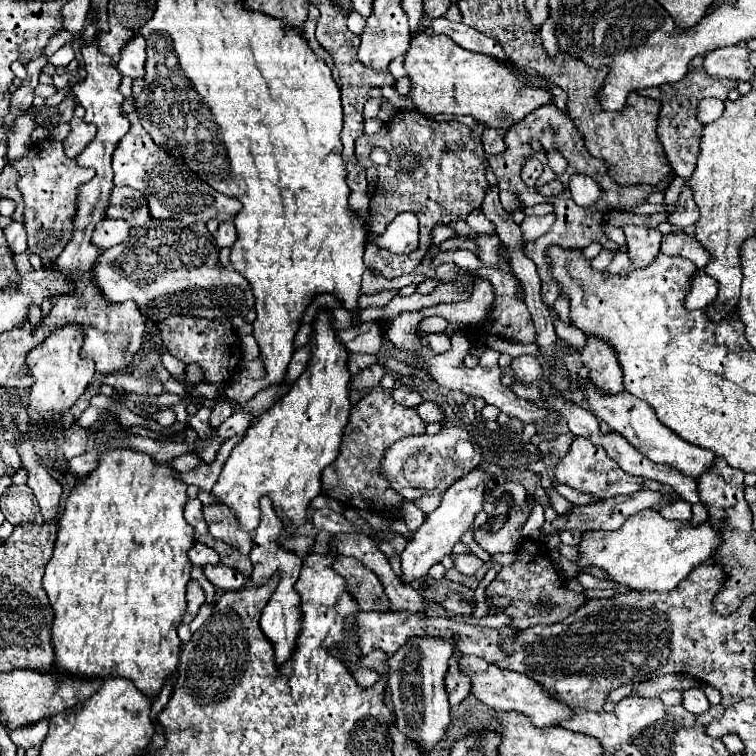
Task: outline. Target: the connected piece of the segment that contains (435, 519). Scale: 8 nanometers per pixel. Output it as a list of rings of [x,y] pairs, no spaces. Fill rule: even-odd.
[[[473,469],[467,477],[455,481],[441,497],[439,507],[425,517],[425,523],[413,533],[411,541],[401,553],[401,581],[413,583],[427,575],[427,571],[439,563],[445,555],[451,553],[453,545],[461,539],[461,535],[473,525],[475,515],[483,509],[485,501],[485,483],[491,479],[489,473],[483,473],[481,469]]]

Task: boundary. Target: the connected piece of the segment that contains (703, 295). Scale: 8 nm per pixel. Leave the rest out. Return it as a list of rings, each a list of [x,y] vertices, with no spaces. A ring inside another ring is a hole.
[[[697,269],[691,275],[691,289],[685,297],[685,309],[705,309],[713,299],[717,297],[717,283],[713,277],[709,277],[705,271]]]

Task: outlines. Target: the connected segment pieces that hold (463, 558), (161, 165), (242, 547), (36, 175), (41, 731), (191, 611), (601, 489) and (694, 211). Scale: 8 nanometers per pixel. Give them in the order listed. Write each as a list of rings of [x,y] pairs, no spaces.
[[[467,553],[467,555],[453,555],[455,559],[455,565],[457,565],[457,571],[461,571],[463,575],[473,575],[479,567],[485,565],[485,561],[481,561],[477,555],[473,553]]]
[[[127,97],[121,103],[121,111],[123,115],[127,115],[131,127],[127,135],[119,141],[119,147],[115,149],[113,155],[113,173],[115,173],[113,183],[117,187],[127,185],[131,189],[143,191],[143,195],[147,195],[149,215],[153,219],[181,219],[183,223],[197,223],[197,221],[207,223],[209,219],[219,219],[223,223],[235,217],[235,213],[241,209],[241,203],[199,181],[199,177],[183,161],[175,159],[173,155],[167,155],[163,147],[153,143],[151,135],[139,123],[137,109],[131,97]]]
[[[205,505],[203,507],[203,519],[209,527],[209,533],[215,539],[221,539],[227,545],[237,547],[241,553],[249,553],[251,551],[251,535],[239,531],[237,521],[231,517],[229,507],[215,507],[215,505]]]
[[[45,139],[29,147],[29,151],[13,161],[13,167],[19,171],[19,191],[25,201],[25,229],[27,229],[27,247],[29,253],[39,255],[43,261],[53,261],[71,239],[71,219],[77,209],[79,187],[95,177],[95,169],[79,167],[75,159],[69,159],[63,151],[61,141]]]
[[[39,721],[31,727],[25,727],[25,729],[17,729],[17,731],[9,731],[11,735],[11,741],[17,745],[17,747],[23,747],[23,749],[29,749],[29,747],[41,747],[41,743],[45,741],[47,737],[47,727],[49,723],[47,721]]]
[[[191,579],[187,585],[187,615],[183,617],[183,623],[191,623],[203,603],[205,603],[205,593],[201,585]]]
[[[583,437],[573,439],[569,453],[559,461],[559,465],[555,469],[555,477],[561,483],[565,483],[565,485],[569,485],[577,491],[591,493],[595,497],[595,501],[609,499],[609,497],[615,497],[615,495],[629,495],[629,493],[635,493],[635,491],[641,489],[639,477],[631,477],[625,471],[621,471],[619,465],[615,465],[615,461],[607,457],[603,447],[587,443],[587,439],[583,439]]]
[[[683,187],[677,203],[677,211],[671,211],[669,223],[677,229],[685,229],[689,225],[695,225],[699,221],[699,209],[693,201],[693,191],[689,187]]]

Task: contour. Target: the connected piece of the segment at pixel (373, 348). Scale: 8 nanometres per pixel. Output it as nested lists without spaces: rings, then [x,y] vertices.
[[[379,321],[361,323],[361,327],[341,329],[337,339],[345,345],[349,353],[377,355],[381,345],[381,325]]]

